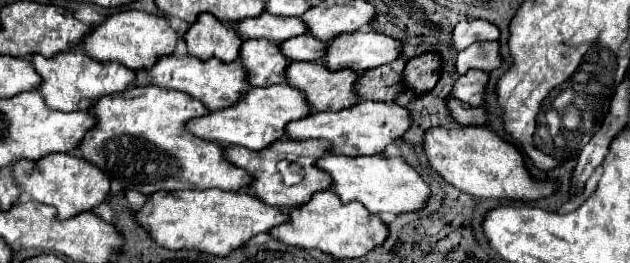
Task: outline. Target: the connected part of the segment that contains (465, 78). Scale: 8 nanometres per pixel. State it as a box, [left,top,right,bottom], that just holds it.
[452,69,490,107]

